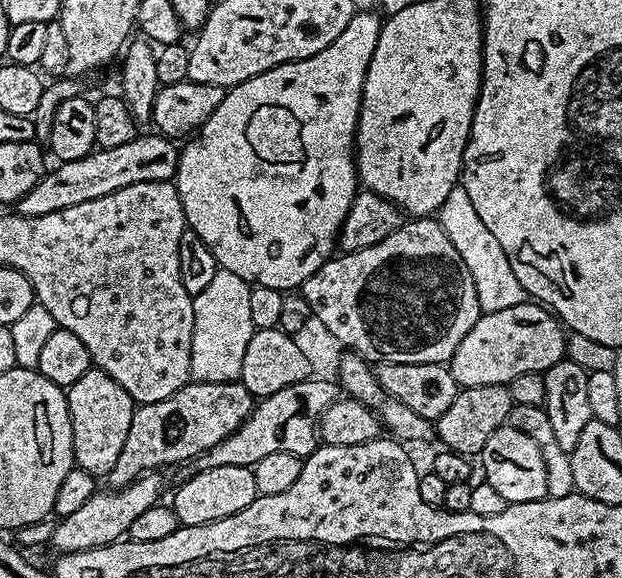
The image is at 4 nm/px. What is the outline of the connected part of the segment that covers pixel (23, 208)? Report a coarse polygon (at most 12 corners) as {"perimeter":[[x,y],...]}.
{"perimeter":[[157,131],[43,173],[17,201],[52,215],[136,183],[174,181],[179,146]]}

